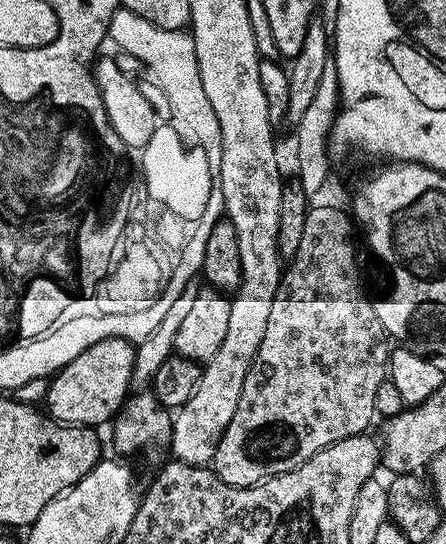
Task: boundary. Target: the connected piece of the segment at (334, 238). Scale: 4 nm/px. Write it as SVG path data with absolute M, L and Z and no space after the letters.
M319 204L308 207L305 218L305 234L301 234L301 246L297 246L297 254L284 267L283 276L279 279L277 294L273 298L273 307L269 313L269 323L265 325L265 338L261 338L261 346L257 346L257 355L253 358L253 366L249 366L249 374L245 374L245 386L241 386L241 398L237 401L237 410L225 426L225 434L221 434L221 442L217 446L217 454L213 461L213 471L220 480L238 488L248 488L260 484L271 476L280 476L301 462L309 462L313 454L333 446L350 436L362 436L368 431L371 420L376 419L373 402L377 395L377 386L389 376L389 337L384 332L381 322L375 313L375 304L367 301L363 288L359 285L359 264L355 261L355 244L357 248L357 228L352 217L346 211L334 208L331 204Z

